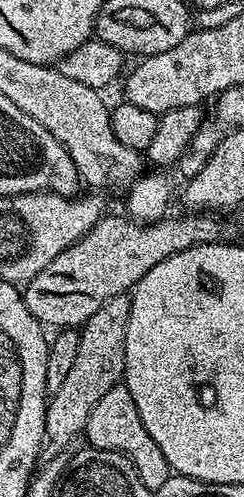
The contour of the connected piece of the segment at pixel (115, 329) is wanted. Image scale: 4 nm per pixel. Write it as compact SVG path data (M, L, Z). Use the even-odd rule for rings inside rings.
M129 294L111 296L95 316L91 316L79 330L79 353L75 355L75 368L63 379L63 385L52 391L45 403L45 439L41 445L41 458L48 459L59 456L59 452L69 450L76 438L80 439L87 428L87 416L91 416L91 408L111 392L125 376L125 345L127 344L127 320L131 320L131 297Z

